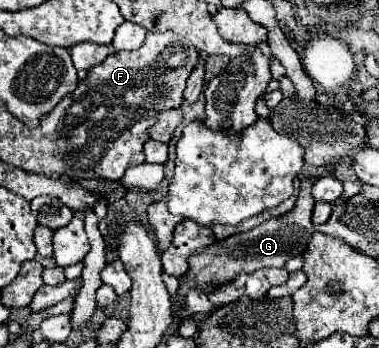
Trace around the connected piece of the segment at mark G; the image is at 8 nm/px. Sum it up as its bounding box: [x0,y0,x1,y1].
[179,177,315,303]

